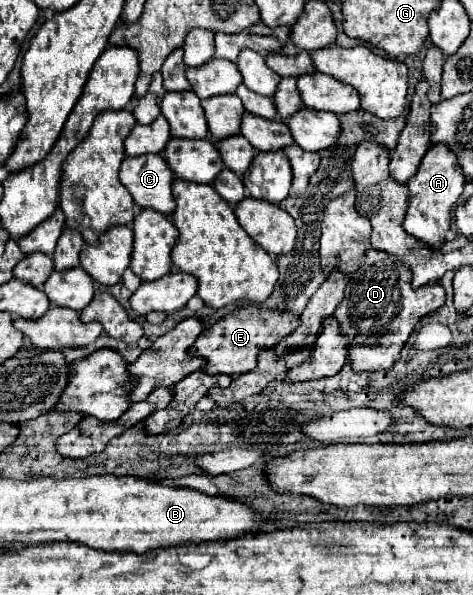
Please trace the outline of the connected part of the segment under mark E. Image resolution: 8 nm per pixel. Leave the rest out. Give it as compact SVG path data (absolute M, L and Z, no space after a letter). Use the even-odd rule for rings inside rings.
M242 306L226 314L222 320L218 320L218 336L200 334L190 354L208 360L204 366L208 374L240 376L244 372L254 370L260 350L276 346L284 336L288 336L298 326L300 326L300 314L294 314L290 310L264 310L256 306Z

